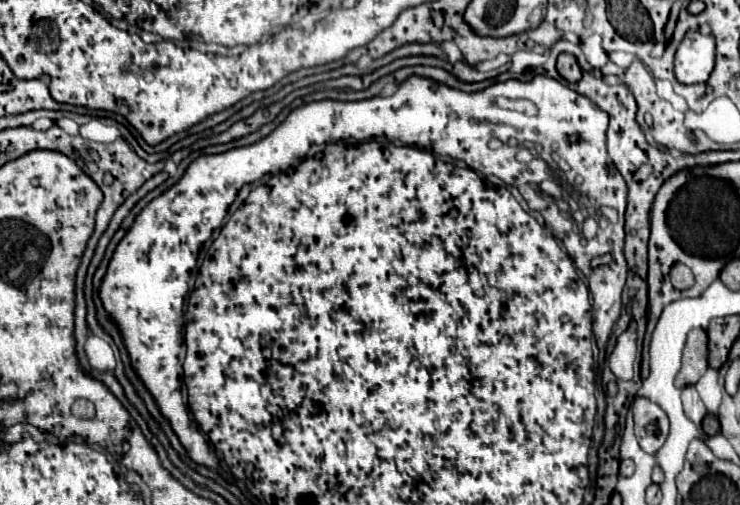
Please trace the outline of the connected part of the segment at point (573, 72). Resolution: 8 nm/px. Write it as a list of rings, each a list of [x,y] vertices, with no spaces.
[[[561,53],[557,59],[557,71],[563,79],[569,83],[577,83],[581,79],[581,67],[577,65],[577,59],[569,53]]]

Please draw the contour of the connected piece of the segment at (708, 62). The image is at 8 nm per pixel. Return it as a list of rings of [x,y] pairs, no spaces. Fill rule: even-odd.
[[[689,31],[675,53],[675,77],[683,85],[705,83],[715,65],[715,37]]]

